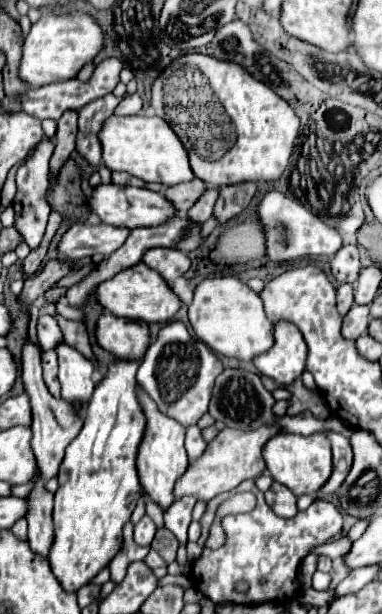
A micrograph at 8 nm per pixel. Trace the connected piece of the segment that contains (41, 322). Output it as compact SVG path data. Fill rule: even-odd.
M42 314L42 316L38 318L36 330L38 330L38 340L40 340L40 344L44 346L44 350L56 348L56 346L64 340L58 322L56 322L52 316L48 316L48 314Z

